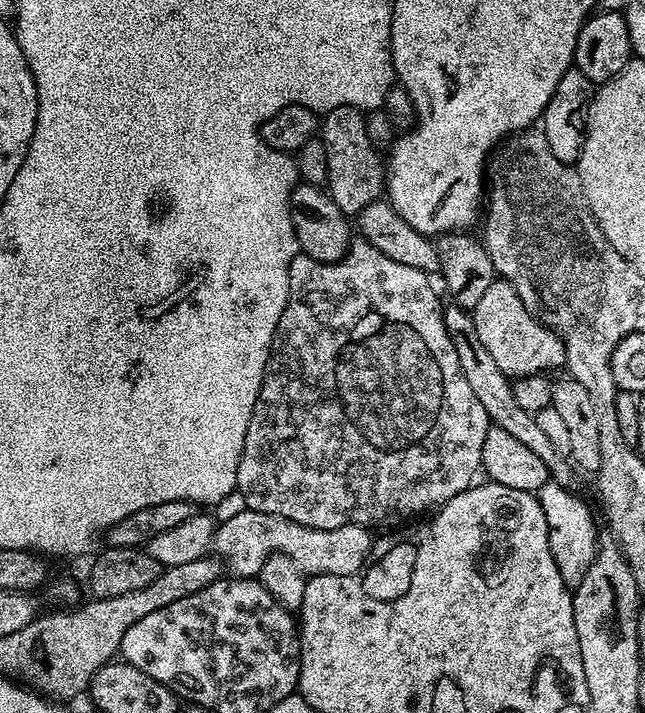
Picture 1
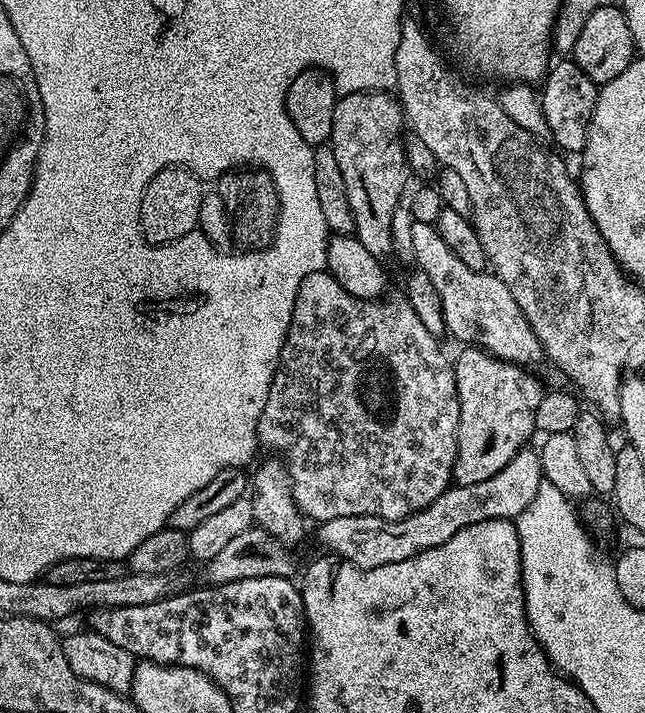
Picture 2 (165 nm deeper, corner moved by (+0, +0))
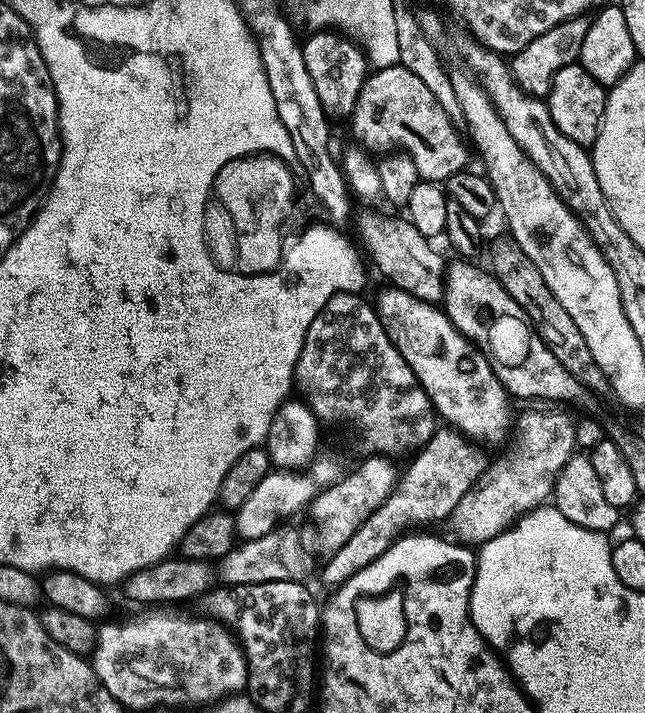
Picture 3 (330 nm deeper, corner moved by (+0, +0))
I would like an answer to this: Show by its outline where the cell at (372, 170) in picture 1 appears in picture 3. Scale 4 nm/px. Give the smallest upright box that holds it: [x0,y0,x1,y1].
[350,64,469,182]

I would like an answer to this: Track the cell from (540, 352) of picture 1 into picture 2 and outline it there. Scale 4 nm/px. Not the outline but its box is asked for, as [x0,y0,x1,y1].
[452,346,546,486]

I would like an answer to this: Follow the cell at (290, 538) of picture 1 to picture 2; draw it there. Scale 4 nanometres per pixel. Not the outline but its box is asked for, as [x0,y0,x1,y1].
[319,446,542,568]

